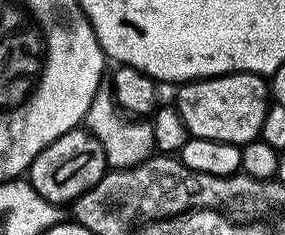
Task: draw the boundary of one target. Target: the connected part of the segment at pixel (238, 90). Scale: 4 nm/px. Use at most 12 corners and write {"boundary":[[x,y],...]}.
{"boundary":[[258,73],[200,77],[173,105],[190,136],[242,147],[259,137]]}

